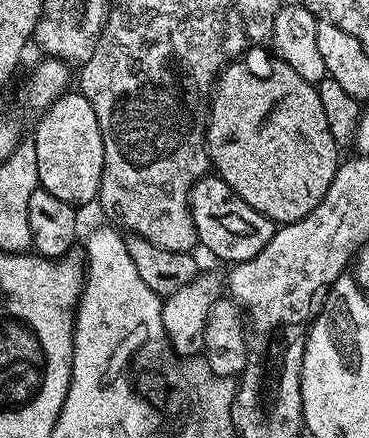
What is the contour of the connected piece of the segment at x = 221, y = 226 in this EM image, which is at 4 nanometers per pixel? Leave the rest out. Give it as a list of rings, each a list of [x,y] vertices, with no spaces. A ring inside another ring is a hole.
[[[205,176],[191,190],[191,215],[197,228],[199,246],[226,264],[253,260],[274,236],[276,223],[266,218],[257,208],[245,204],[229,184],[218,176]],[[212,177],[212,178],[211,178]]]

